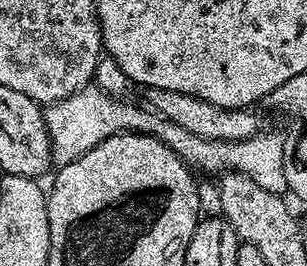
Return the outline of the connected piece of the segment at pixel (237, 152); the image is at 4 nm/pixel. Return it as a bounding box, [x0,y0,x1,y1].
[43,84,289,197]

